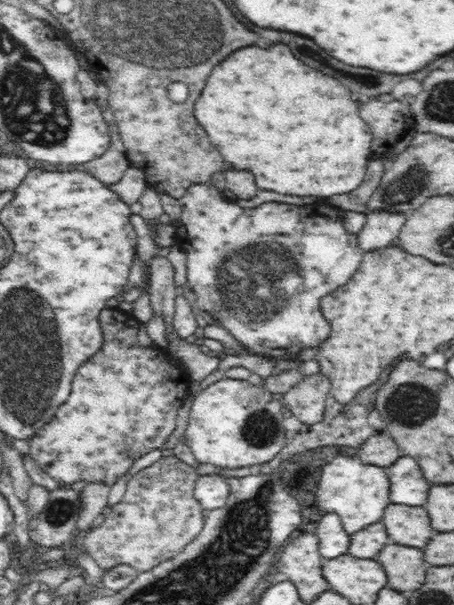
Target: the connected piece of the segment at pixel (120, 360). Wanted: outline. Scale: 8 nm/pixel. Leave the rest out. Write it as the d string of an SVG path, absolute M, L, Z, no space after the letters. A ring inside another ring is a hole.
M110 303L107 308L100 314L100 325L102 326L105 344L101 347L100 352L95 353L92 359L85 361L85 364L81 365L77 369L77 377L73 379L73 393L69 397L69 401L65 403L65 409L61 409L61 413L57 413L57 421L53 421L53 425L45 425L44 428L37 433L35 439L33 439L33 445L31 449L26 449L31 459L39 465L39 467L51 476L58 484L71 485L75 481L86 481L87 483L107 483L112 486L119 477L125 475L136 459L139 459L141 455L149 453L153 449L163 449L164 443L167 441L169 435L175 429L175 418L177 417L177 411L179 407L183 405L184 399L187 397L190 385L191 377L189 372L185 370L185 367L179 363L179 358L176 355L170 355L167 351L163 351L154 347L141 347L139 345L139 328L140 323L134 318L131 312L127 312L124 309L124 305L120 303Z

